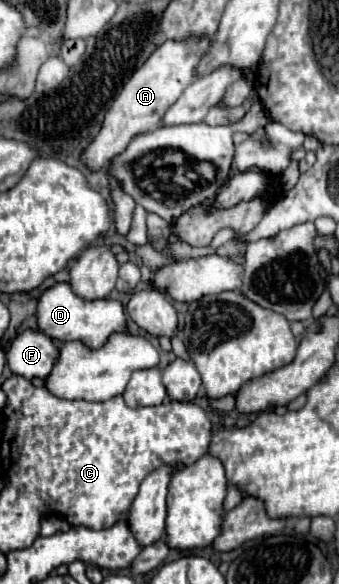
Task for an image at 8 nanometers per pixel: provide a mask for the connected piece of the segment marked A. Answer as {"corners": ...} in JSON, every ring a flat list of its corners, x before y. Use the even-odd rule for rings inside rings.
{"corners":[[188,38,182,42,166,40,162,46,154,50,154,54,130,76,126,86,122,88,120,96,112,102,110,110,106,112,106,118,102,122,100,132,96,138,82,150,80,160,90,172,98,172,106,166,110,166,110,158,114,154,122,154,126,146,130,144,130,138,150,132,156,128,164,112,178,100,182,90,196,80,194,68,202,54,208,50,210,38]]}

